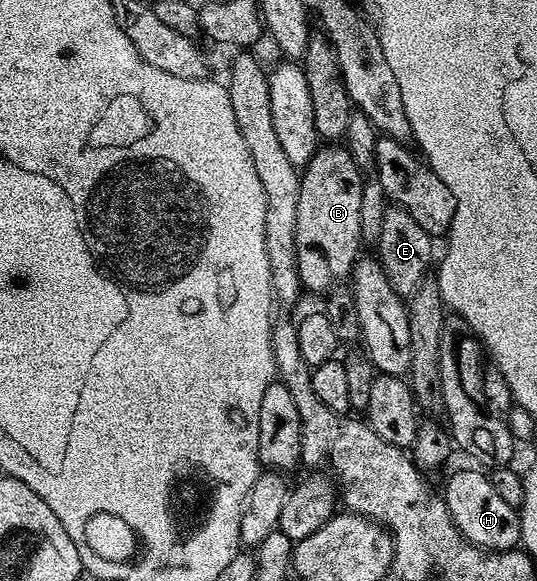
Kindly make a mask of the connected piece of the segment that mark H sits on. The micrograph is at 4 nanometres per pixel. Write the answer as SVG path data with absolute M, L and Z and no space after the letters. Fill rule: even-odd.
M463 469L455 472L447 481L443 496L451 519L463 536L476 547L491 551L516 548L520 542L520 519L518 510L506 504L492 485L488 474L482 470Z

